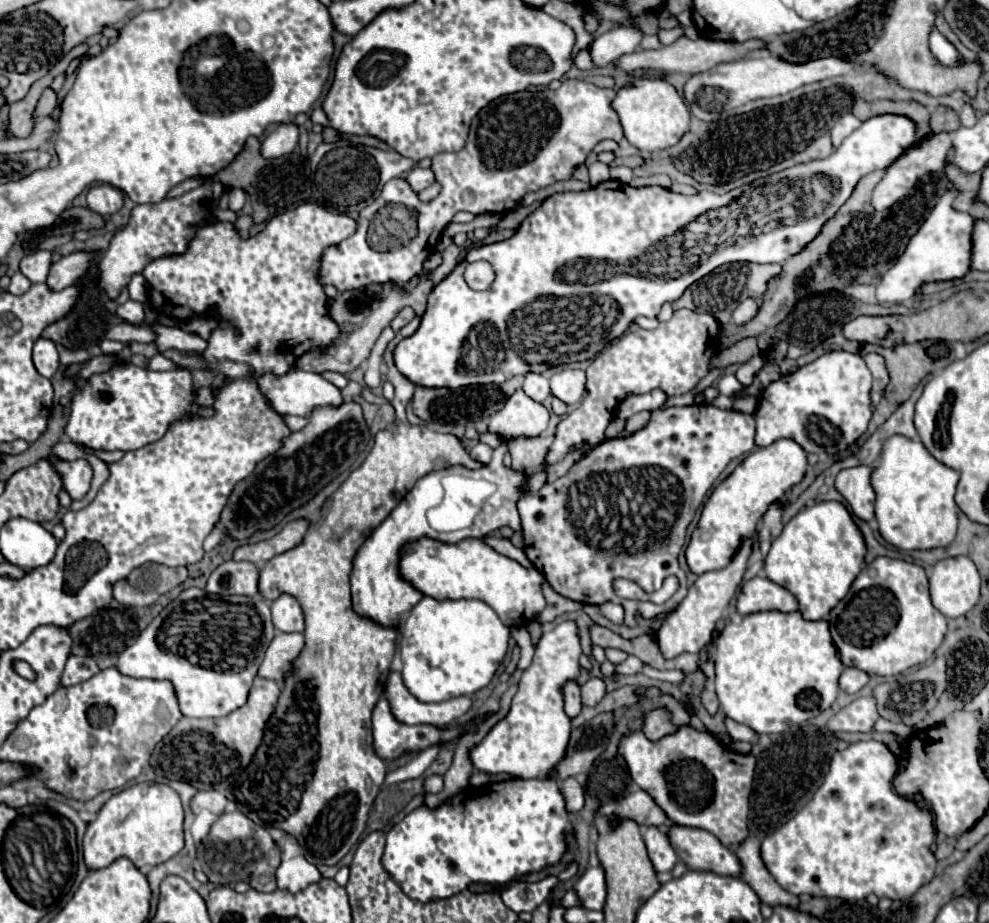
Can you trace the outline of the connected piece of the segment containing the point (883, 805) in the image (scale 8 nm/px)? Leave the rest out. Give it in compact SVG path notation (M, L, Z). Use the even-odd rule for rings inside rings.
M859 740L849 744L845 750L835 752L833 760L831 760L831 768L821 784L821 788L815 792L815 796L811 798L811 802L799 810L789 822L785 822L777 832L773 832L771 836L767 836L761 842L761 858L767 866L767 870L773 874L773 878L779 882L781 888L785 888L791 894L809 894L809 896L827 896L827 898L841 898L841 900L861 900L867 894L875 894L875 896L887 896L891 900L899 900L899 898L909 898L913 896L923 884L927 884L933 876L935 876L935 868L937 868L937 858L933 856L933 852L929 850L929 846L935 840L935 828L933 828L933 816L927 808L919 806L917 800L913 798L905 798L901 794L895 792L893 786L893 778L899 774L899 760L897 756L879 740Z

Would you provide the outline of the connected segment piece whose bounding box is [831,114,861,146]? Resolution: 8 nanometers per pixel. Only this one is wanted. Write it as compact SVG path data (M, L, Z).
M845 114L845 116L841 116L841 118L835 122L835 126L831 128L833 146L839 146L839 144L845 140L847 134L851 134L855 128L859 128L859 124L861 124L861 120L855 118L853 114Z

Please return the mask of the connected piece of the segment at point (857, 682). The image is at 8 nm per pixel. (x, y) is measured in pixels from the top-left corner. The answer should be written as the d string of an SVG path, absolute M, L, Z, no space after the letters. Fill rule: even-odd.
M845 668L841 678L839 678L839 688L843 692L847 692L847 694L855 694L867 684L867 680L869 680L869 676L863 670L859 670L859 668Z

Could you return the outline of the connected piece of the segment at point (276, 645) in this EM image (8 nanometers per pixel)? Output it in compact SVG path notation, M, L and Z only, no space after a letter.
M277 632L273 642L267 648L265 660L259 668L259 676L267 678L267 680L283 682L287 678L287 672L291 670L291 666L299 658L303 644L305 644L303 634L299 634L299 632L295 632L295 634Z

